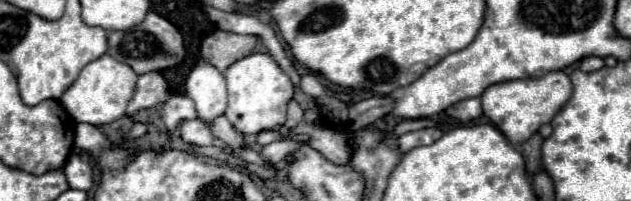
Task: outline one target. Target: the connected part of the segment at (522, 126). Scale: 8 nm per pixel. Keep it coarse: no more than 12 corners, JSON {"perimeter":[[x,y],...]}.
{"perimeter":[[565,72],[481,94],[483,114],[517,146],[569,100]]}

